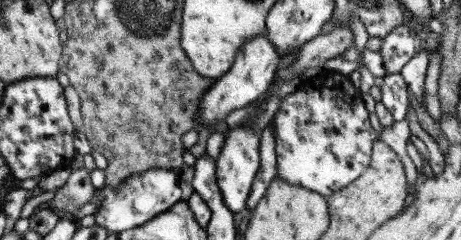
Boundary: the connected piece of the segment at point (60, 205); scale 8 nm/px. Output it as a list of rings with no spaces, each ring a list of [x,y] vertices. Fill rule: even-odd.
[[[84,167],[72,170],[66,184],[55,191],[55,197],[49,201],[52,204],[49,207],[56,210],[62,219],[76,221],[78,209],[92,200],[94,190],[96,188]]]

